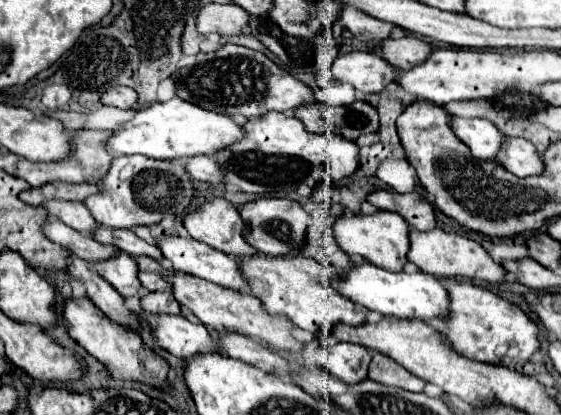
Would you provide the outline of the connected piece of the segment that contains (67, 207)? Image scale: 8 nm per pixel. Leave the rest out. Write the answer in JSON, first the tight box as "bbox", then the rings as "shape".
{"bbox":[42,200,100,234],"shape":[[[50,200],[46,204],[42,204],[50,218],[54,220],[62,220],[64,224],[76,228],[82,234],[94,234],[94,230],[100,226],[94,216],[90,214],[90,210],[82,204],[82,202],[66,202],[66,200]]]}

